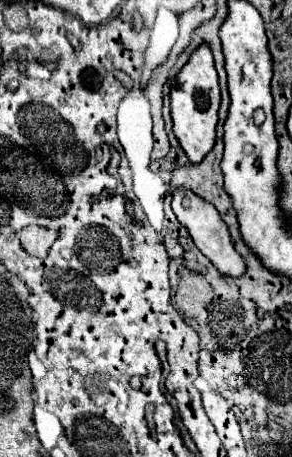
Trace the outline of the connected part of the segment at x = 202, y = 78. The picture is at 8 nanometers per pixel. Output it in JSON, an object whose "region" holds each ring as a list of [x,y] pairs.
{"region":[[[200,45],[188,59],[188,63],[178,73],[178,83],[170,91],[172,105],[172,123],[174,135],[192,163],[200,163],[202,157],[214,147],[218,107],[220,107],[220,89],[218,75],[214,69],[214,59],[208,45]]]}

